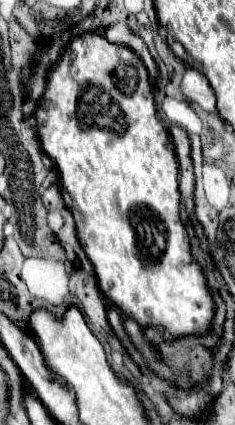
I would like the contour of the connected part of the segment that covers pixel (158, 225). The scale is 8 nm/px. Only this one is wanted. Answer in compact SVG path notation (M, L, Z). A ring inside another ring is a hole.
M86 32L86 34L82 34L82 36L78 36L70 42L70 46L64 50L64 54L58 58L58 62L48 72L46 90L44 90L44 96L38 100L34 116L36 116L36 132L40 136L42 148L60 172L62 198L66 202L66 208L72 212L72 216L76 220L78 240L80 240L88 260L94 264L98 284L100 284L100 290L104 292L104 296L108 300L112 300L126 316L134 318L140 326L144 326L144 328L146 326L162 326L168 340L188 336L188 334L206 334L208 328L210 328L212 316L214 316L214 302L212 302L212 296L206 288L206 278L204 278L198 262L190 254L190 242L188 242L186 230L180 222L178 164L176 164L176 156L174 156L174 146L172 146L172 138L170 138L168 130L158 120L158 110L156 110L156 102L154 102L154 94L152 94L152 86L150 86L144 62L130 48L112 44L98 32ZM157 292L158 306L152 308Z

